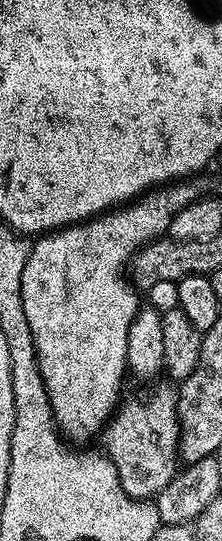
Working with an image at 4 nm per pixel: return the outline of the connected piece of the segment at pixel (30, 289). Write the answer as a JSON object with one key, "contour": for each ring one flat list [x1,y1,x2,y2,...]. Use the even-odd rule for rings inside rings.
{"contour":[[183,180,148,192,126,206,92,218,90,222,64,226,62,230,36,237,30,247,24,271,21,272,21,300,25,320,29,320,26,333,31,337,30,345,37,356,41,380,49,396,58,433,68,443,98,439,120,405,123,374,128,373,129,324,133,324,135,313,141,308,140,295,127,275,129,263,143,246,164,237,170,231,171,221,178,210,200,197,201,190,193,183]]}

